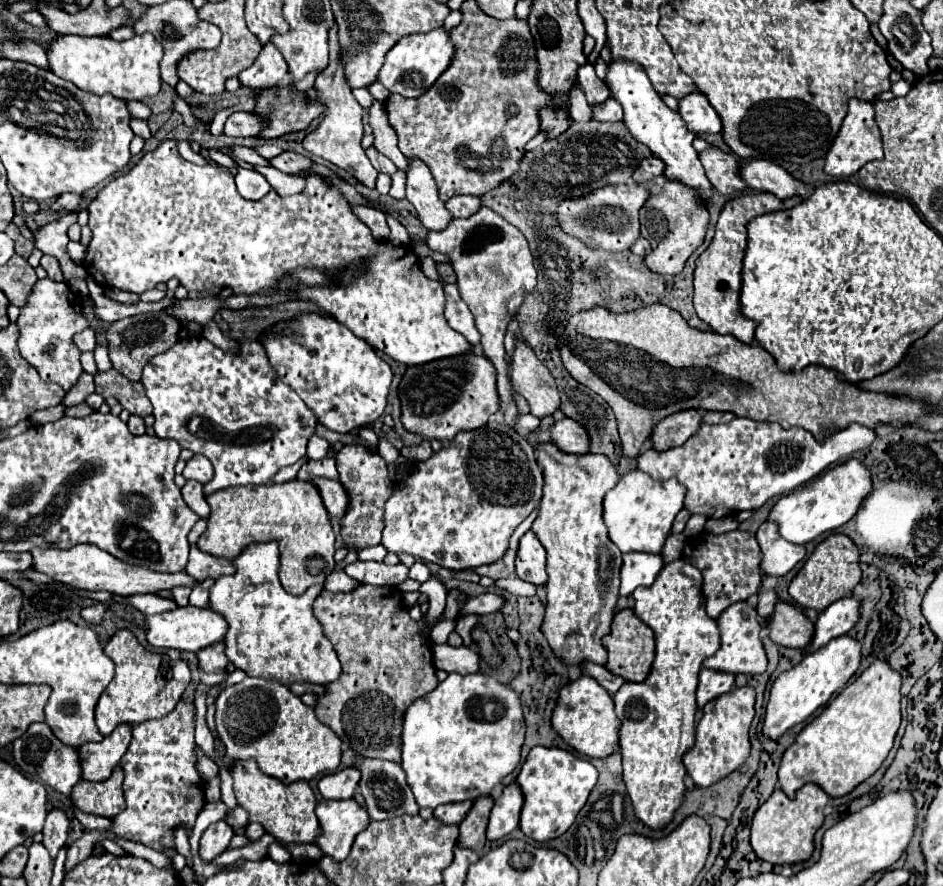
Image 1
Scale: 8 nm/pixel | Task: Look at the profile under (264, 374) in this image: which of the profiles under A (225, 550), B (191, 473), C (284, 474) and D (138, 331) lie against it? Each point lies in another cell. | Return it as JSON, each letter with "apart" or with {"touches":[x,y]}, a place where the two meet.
{"A":{"touches":[237,485]},"B":{"touches":[210,463]},"C":{"touches":[286,465]},"D":{"touches":[155,355]}}

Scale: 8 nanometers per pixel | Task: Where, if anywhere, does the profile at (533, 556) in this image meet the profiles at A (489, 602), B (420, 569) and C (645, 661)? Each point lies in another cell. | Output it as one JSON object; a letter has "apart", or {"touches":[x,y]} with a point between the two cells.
{"A":"apart","B":"apart","C":"apart"}

